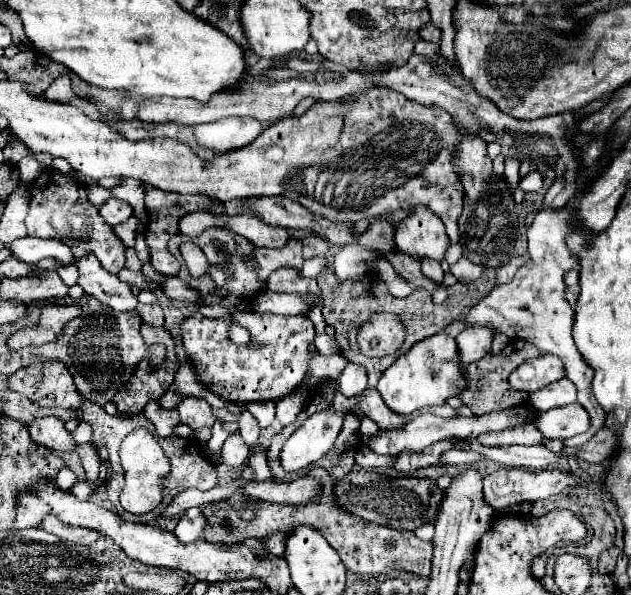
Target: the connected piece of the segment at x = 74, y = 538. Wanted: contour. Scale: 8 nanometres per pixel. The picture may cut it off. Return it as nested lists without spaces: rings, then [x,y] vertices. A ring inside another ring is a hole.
[[[53,515],[45,517],[41,527],[43,527],[45,531],[57,535],[59,539],[65,539],[65,541],[71,541],[71,543],[79,543],[79,545],[91,545],[91,543],[95,543],[95,541],[101,537],[99,531],[83,529],[83,527],[69,527],[69,525],[57,521]]]

